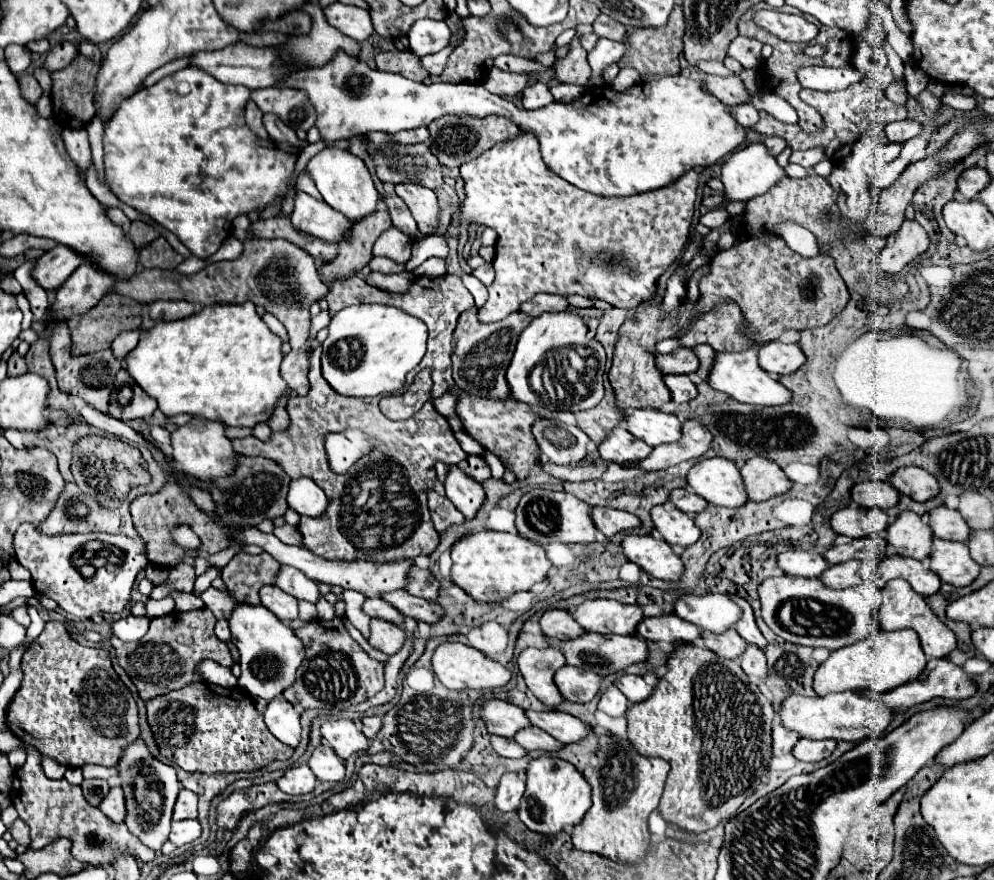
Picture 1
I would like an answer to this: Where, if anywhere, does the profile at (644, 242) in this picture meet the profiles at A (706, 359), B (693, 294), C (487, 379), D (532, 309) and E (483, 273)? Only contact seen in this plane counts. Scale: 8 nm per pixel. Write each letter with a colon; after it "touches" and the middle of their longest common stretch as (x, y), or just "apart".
A: apart
B: apart
C: touches (493, 321)
D: touches (540, 293)
E: touches (494, 274)

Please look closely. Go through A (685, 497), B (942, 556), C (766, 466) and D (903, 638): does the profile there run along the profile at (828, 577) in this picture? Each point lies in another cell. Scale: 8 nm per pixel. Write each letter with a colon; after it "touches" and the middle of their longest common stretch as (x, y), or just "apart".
A: apart
B: apart
C: apart
D: apart

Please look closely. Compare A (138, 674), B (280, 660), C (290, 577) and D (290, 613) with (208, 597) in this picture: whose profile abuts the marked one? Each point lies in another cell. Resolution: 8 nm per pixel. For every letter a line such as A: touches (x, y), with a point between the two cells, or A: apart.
A: touches (212, 612)
B: touches (232, 611)
C: apart
D: apart

